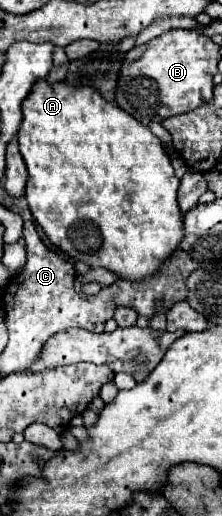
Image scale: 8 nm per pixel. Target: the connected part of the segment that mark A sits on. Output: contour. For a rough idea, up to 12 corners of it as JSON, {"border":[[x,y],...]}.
{"border":[[39,80],[17,140],[47,238],[153,276],[183,238],[149,126]]}

